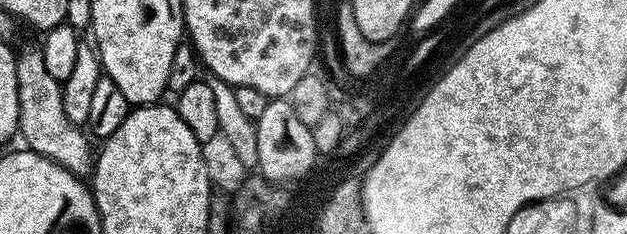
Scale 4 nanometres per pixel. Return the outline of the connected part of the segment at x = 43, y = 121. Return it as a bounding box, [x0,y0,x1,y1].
[16,46,94,177]

